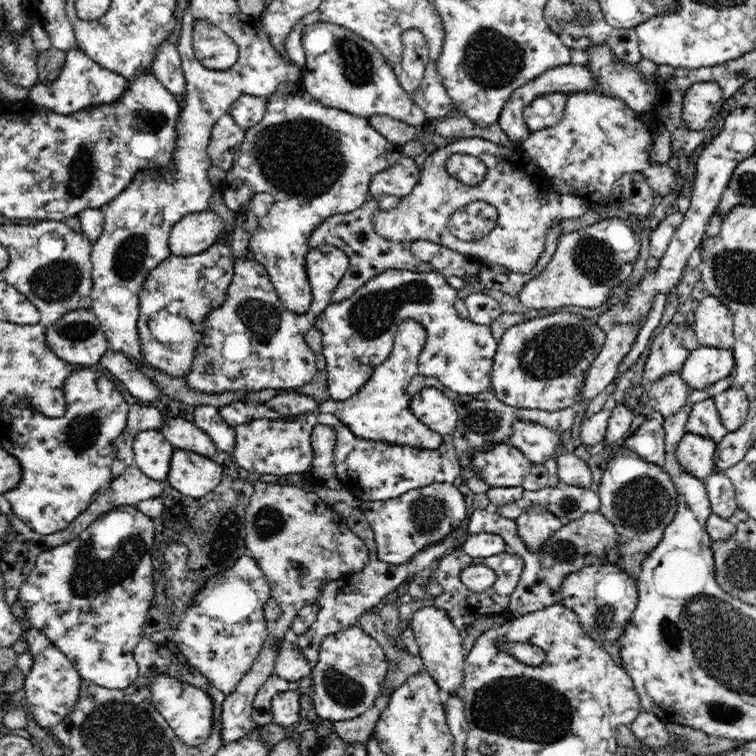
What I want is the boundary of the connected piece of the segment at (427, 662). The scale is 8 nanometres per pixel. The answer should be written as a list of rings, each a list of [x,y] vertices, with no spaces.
[[[418,606],[410,624],[414,638],[418,643],[420,658],[424,668],[431,674],[443,695],[457,694],[462,691],[464,678],[463,667],[467,656],[459,629],[455,626],[448,613],[435,606]]]

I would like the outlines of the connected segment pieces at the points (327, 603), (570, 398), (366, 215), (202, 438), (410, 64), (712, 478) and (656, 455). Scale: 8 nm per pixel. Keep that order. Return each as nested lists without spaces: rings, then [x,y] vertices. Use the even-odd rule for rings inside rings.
[[[360,508],[352,509],[350,517],[345,522],[348,524],[350,531],[361,536],[362,542],[365,542],[366,549],[370,551],[370,562],[366,564],[365,569],[352,573],[350,576],[344,576],[340,580],[326,582],[322,586],[321,597],[315,600],[315,604],[319,606],[316,620],[304,634],[298,634],[294,638],[294,645],[300,649],[301,656],[304,656],[312,665],[318,662],[320,644],[328,634],[336,634],[338,631],[346,630],[347,627],[359,625],[358,618],[364,614],[364,610],[376,606],[383,598],[394,598],[398,586],[406,580],[408,575],[415,575],[420,570],[430,568],[434,560],[448,555],[454,542],[458,540],[456,534],[454,534],[454,538],[446,538],[446,541],[438,542],[438,546],[430,546],[429,549],[422,550],[412,562],[396,566],[378,559],[378,546],[375,535]]]
[[[557,310],[552,315],[526,320],[504,331],[493,356],[491,388],[494,396],[519,409],[557,411],[578,405],[585,372],[605,345],[609,331],[598,327],[595,316]]]
[[[368,199],[355,211],[329,216],[317,229],[314,229],[309,238],[308,250],[318,248],[322,244],[339,248],[348,257],[349,266],[344,276],[339,280],[330,302],[340,302],[350,298],[352,294],[363,287],[373,276],[382,274],[386,270],[415,271],[423,260],[415,257],[410,250],[410,241],[394,242],[384,239],[374,230],[372,218],[379,210],[376,200]]]
[[[183,417],[163,422],[159,430],[174,449],[194,451],[210,459],[216,454],[217,446],[210,436]]]
[[[418,29],[402,32],[401,71],[397,76],[402,89],[407,93],[419,90],[429,62],[429,47]]]
[[[712,473],[704,480],[708,491],[708,498],[714,514],[723,520],[732,520],[734,512],[739,506],[734,497],[734,485],[732,481],[722,473]]]
[[[659,417],[643,422],[624,440],[623,446],[634,451],[642,460],[661,464],[666,454],[665,430]]]

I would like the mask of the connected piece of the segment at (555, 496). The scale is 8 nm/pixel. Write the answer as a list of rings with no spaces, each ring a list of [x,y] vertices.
[[[557,481],[541,493],[525,491],[520,500],[500,506],[496,511],[504,518],[516,520],[531,503],[543,503],[563,524],[582,518],[588,511],[599,510],[599,494],[591,489],[568,486]]]

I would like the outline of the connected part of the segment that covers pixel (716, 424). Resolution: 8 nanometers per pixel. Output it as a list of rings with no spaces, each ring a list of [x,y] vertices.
[[[712,398],[692,405],[689,417],[685,422],[685,432],[700,434],[704,438],[718,443],[729,433],[722,424]]]

